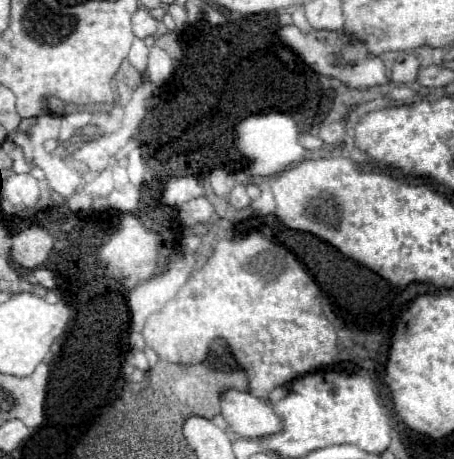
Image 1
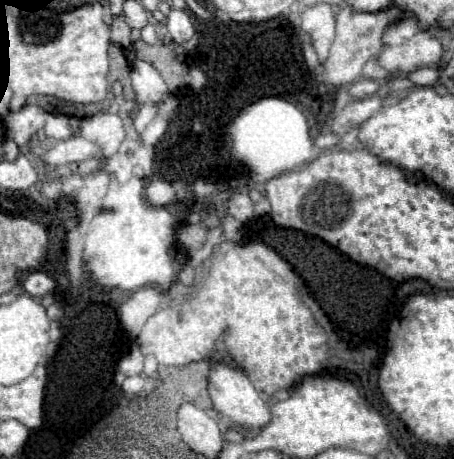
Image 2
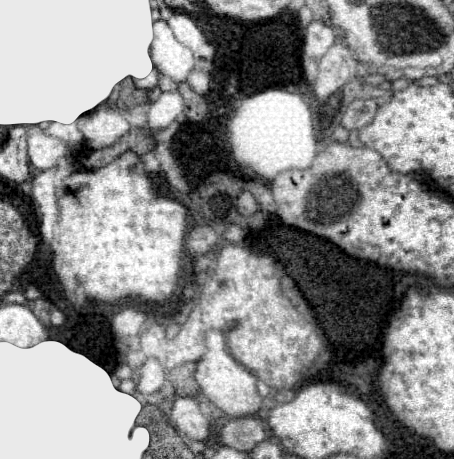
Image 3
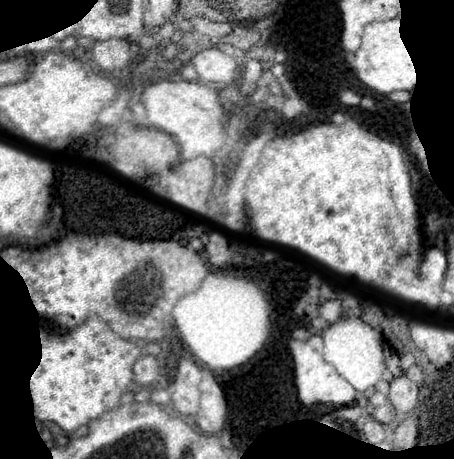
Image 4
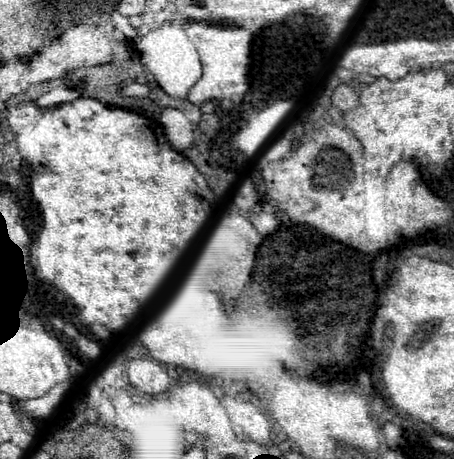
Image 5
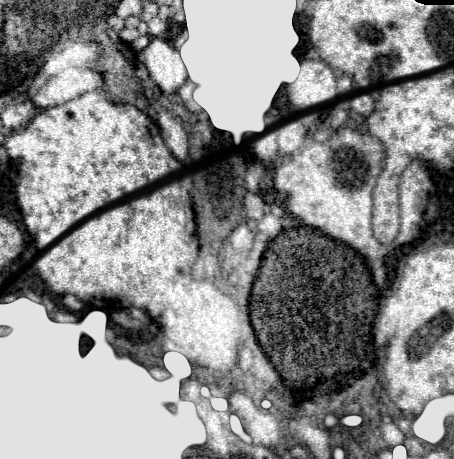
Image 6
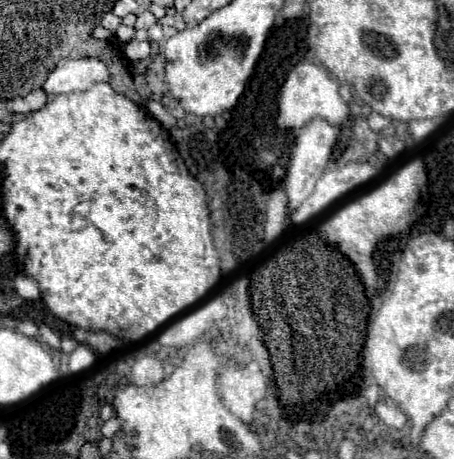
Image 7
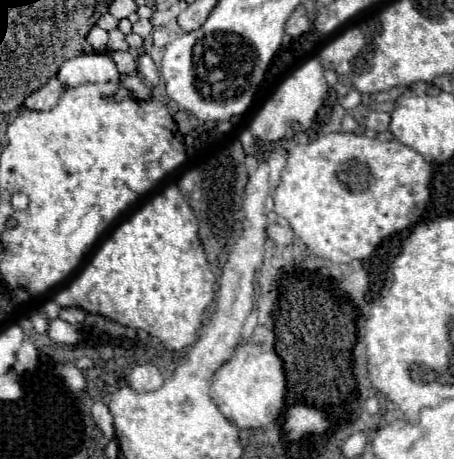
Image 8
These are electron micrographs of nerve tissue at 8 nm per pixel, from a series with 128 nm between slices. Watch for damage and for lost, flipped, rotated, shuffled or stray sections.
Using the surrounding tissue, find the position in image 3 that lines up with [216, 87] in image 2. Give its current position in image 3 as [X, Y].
[216, 87]

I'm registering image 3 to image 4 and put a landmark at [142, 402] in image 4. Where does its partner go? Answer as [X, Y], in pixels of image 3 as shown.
[376, 83]

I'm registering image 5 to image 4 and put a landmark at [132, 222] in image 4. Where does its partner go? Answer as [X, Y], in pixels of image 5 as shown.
[315, 245]

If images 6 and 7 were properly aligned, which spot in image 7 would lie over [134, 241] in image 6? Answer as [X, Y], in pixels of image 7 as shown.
[149, 267]

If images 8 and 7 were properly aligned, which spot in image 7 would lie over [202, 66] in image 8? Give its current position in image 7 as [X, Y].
[197, 64]

